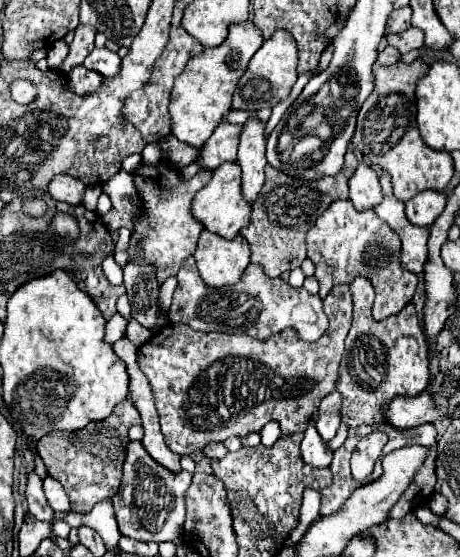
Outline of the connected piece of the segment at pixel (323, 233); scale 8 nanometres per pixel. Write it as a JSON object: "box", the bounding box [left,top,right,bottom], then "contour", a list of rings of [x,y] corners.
{"box":[306,200,418,320],"contour":[[[348,200],[332,202],[332,206],[328,206],[328,210],[308,230],[306,250],[308,258],[316,266],[314,276],[320,282],[320,298],[324,298],[336,284],[348,284],[356,276],[364,276],[376,290],[374,318],[384,320],[398,314],[414,296],[418,278],[400,266],[400,236],[386,222],[376,218],[374,210],[358,212]]]}

